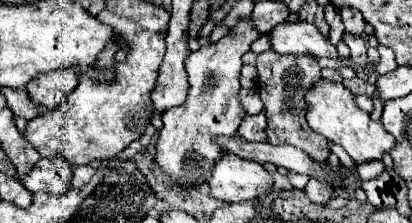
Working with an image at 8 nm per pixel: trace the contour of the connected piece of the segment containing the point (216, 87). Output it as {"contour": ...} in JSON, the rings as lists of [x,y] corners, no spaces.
{"contour":[[[243,20],[221,42],[201,46],[185,60],[185,70],[189,74],[189,92],[185,104],[161,114],[163,128],[155,146],[157,164],[181,186],[207,182],[215,160],[225,154],[213,142],[213,138],[219,134],[233,136],[237,132],[245,116],[243,106],[239,106],[239,72],[243,66],[241,56],[249,52],[249,46],[255,38],[259,38],[259,32],[251,26],[249,20]]]}

